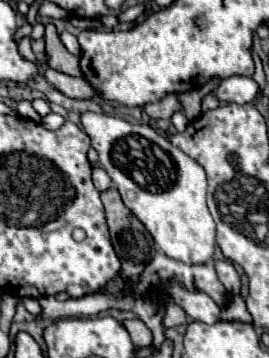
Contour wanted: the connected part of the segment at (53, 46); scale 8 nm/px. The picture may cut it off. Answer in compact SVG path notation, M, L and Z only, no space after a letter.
M53 25L45 27L45 55L47 55L47 65L55 71L67 73L67 75L75 75L81 77L81 69L79 69L79 57L71 55L63 43L59 41L56 28Z

